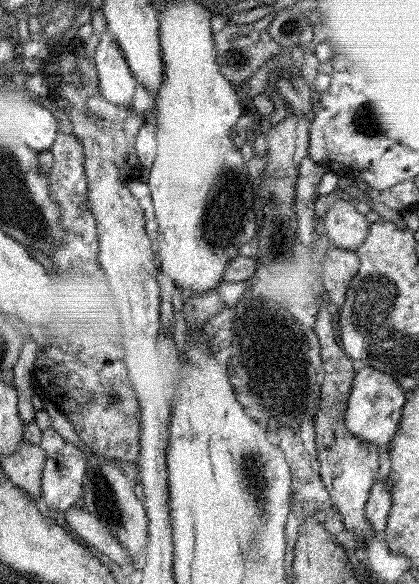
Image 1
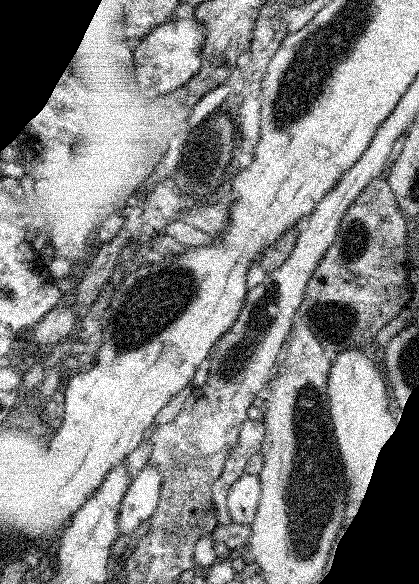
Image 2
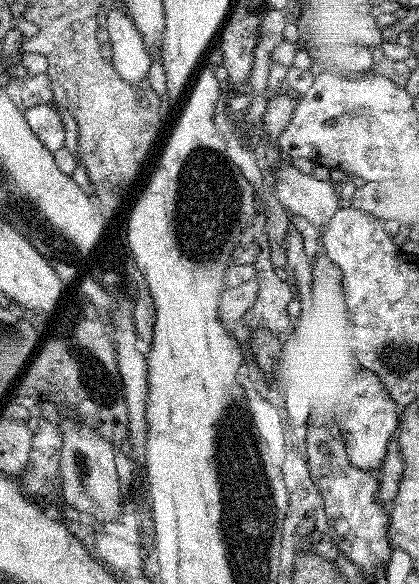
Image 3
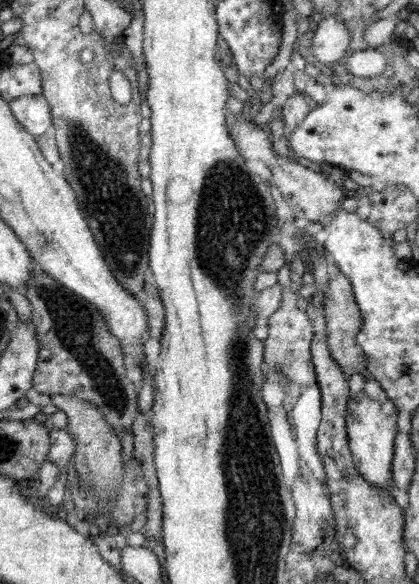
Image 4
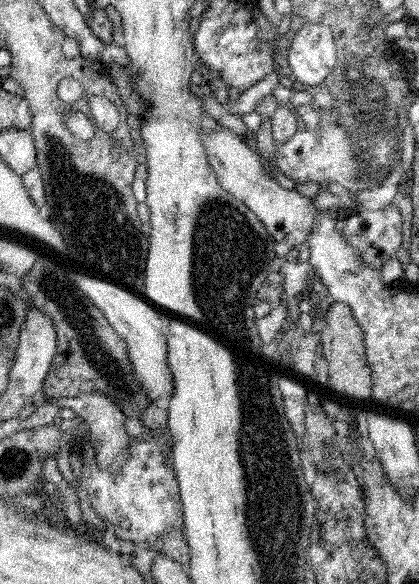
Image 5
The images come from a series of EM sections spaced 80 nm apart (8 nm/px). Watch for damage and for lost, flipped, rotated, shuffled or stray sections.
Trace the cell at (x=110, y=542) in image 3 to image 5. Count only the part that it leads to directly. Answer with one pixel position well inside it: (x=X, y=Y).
(x=178, y=583)

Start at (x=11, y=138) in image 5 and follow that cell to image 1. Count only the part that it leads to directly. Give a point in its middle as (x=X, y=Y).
(x=38, y=127)

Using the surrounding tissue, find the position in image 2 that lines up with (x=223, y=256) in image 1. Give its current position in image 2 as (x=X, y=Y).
(x=182, y=274)

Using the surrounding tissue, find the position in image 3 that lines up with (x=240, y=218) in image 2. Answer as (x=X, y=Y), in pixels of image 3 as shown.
(x=198, y=328)

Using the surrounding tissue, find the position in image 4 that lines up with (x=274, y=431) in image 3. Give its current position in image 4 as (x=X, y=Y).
(x=285, y=437)

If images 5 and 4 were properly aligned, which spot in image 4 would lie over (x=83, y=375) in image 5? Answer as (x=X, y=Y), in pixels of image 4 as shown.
(x=70, y=371)

